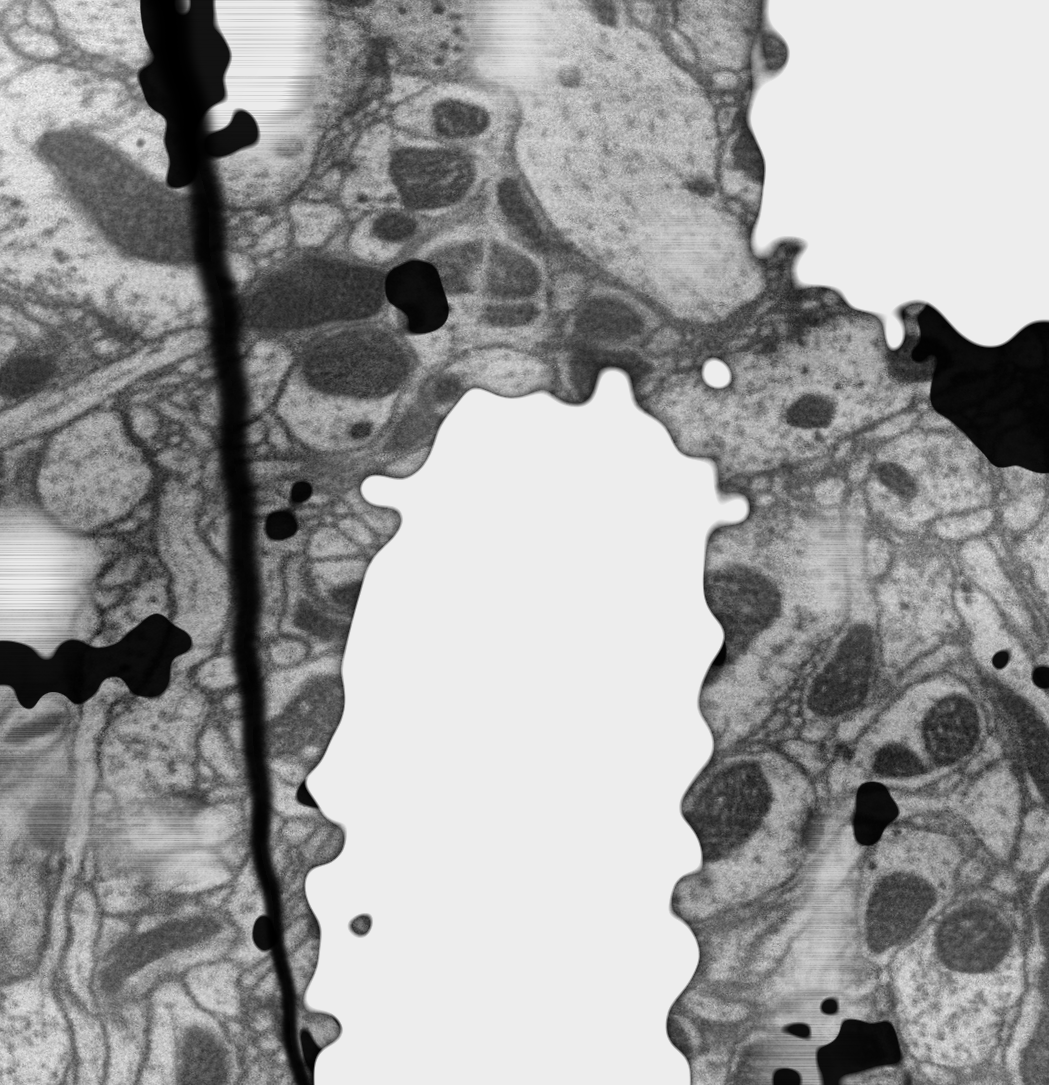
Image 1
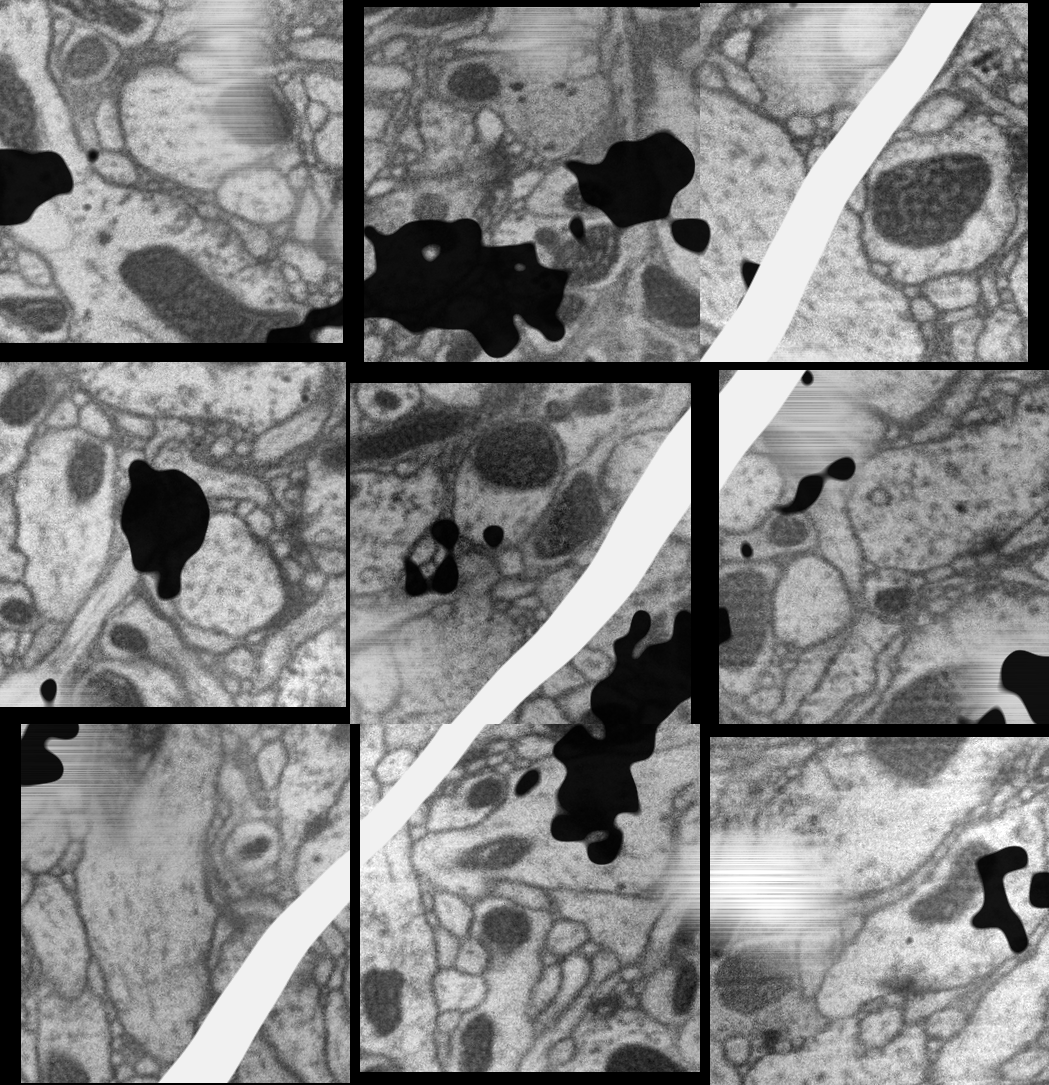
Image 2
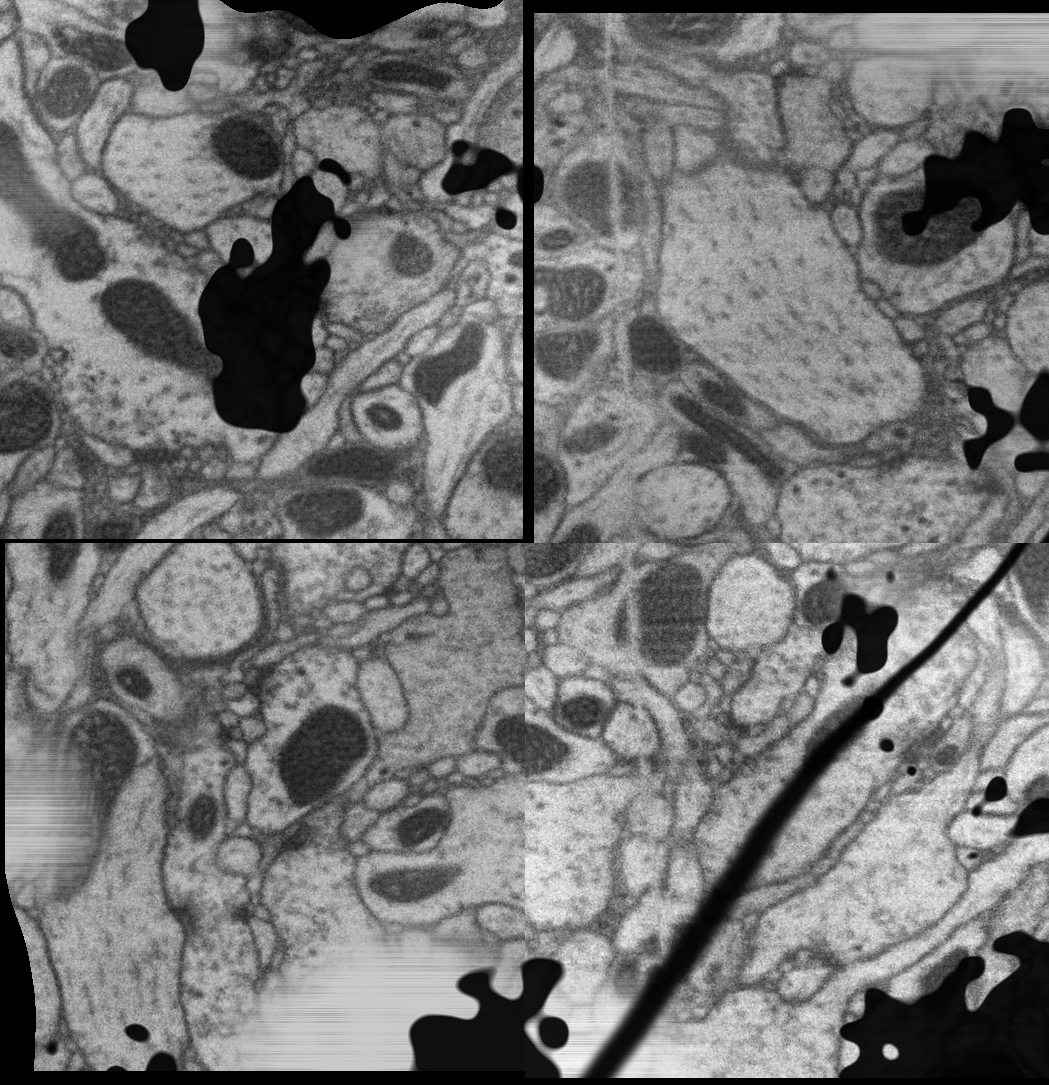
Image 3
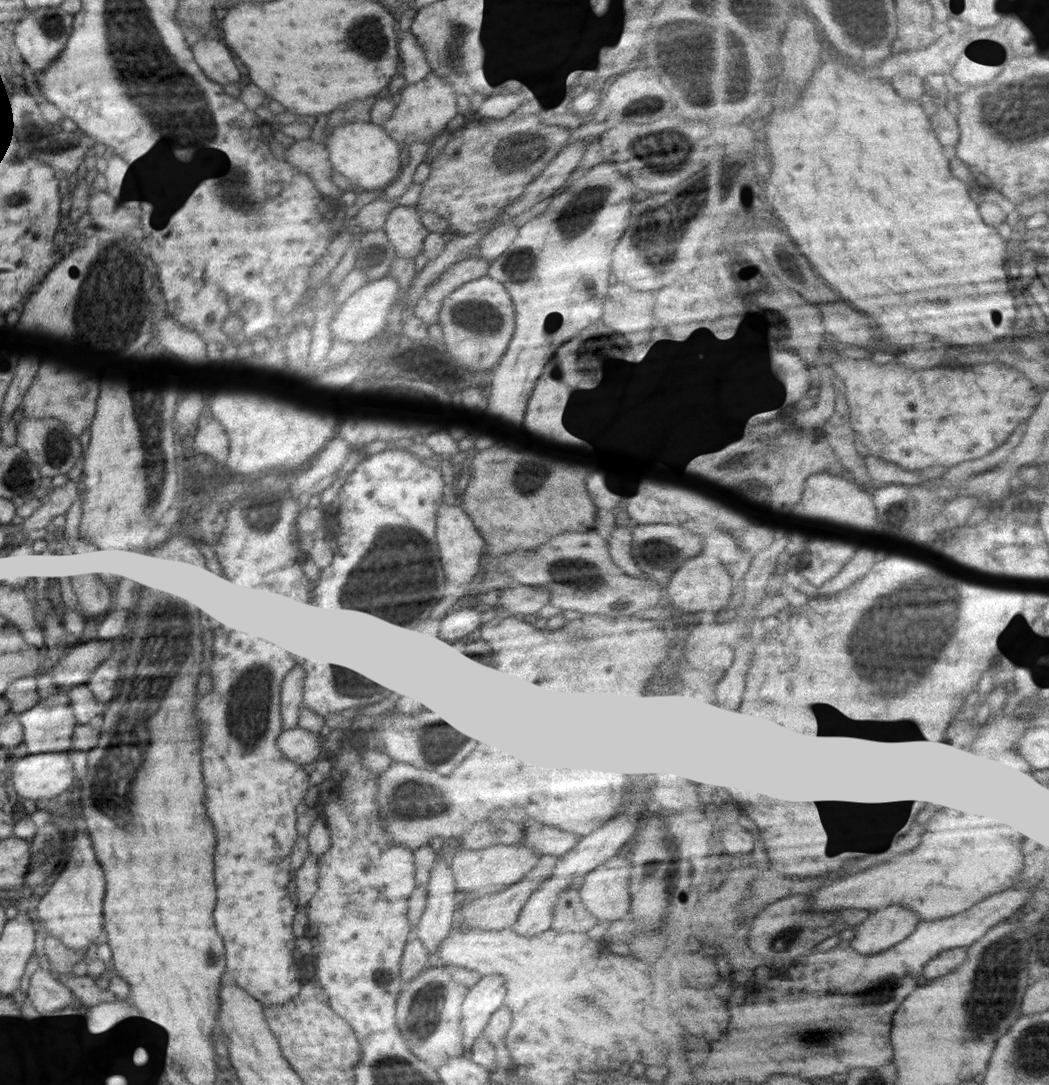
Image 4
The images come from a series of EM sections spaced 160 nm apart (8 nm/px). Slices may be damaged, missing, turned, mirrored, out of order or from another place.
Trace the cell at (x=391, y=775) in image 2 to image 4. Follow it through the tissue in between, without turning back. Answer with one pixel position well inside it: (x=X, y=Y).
(x=460, y=622)

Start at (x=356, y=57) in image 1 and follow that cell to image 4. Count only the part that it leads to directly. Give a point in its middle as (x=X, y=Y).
(x=484, y=165)

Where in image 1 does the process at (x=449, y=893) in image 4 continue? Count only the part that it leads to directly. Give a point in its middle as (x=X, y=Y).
(x=214, y=750)

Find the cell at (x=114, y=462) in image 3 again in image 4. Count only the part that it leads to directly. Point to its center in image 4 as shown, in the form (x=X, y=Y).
(x=193, y=352)

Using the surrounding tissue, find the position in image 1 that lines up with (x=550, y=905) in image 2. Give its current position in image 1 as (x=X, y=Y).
(x=277, y=804)

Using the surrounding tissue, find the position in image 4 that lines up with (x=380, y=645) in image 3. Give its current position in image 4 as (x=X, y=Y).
(x=455, y=473)

